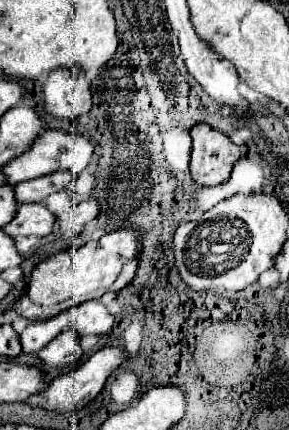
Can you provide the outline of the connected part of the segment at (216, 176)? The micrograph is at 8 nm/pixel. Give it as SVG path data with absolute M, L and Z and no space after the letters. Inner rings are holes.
M197 123L191 129L191 137L191 175L195 183L205 187L225 181L231 175L235 161L247 155L247 145L235 145L229 135L207 123Z

